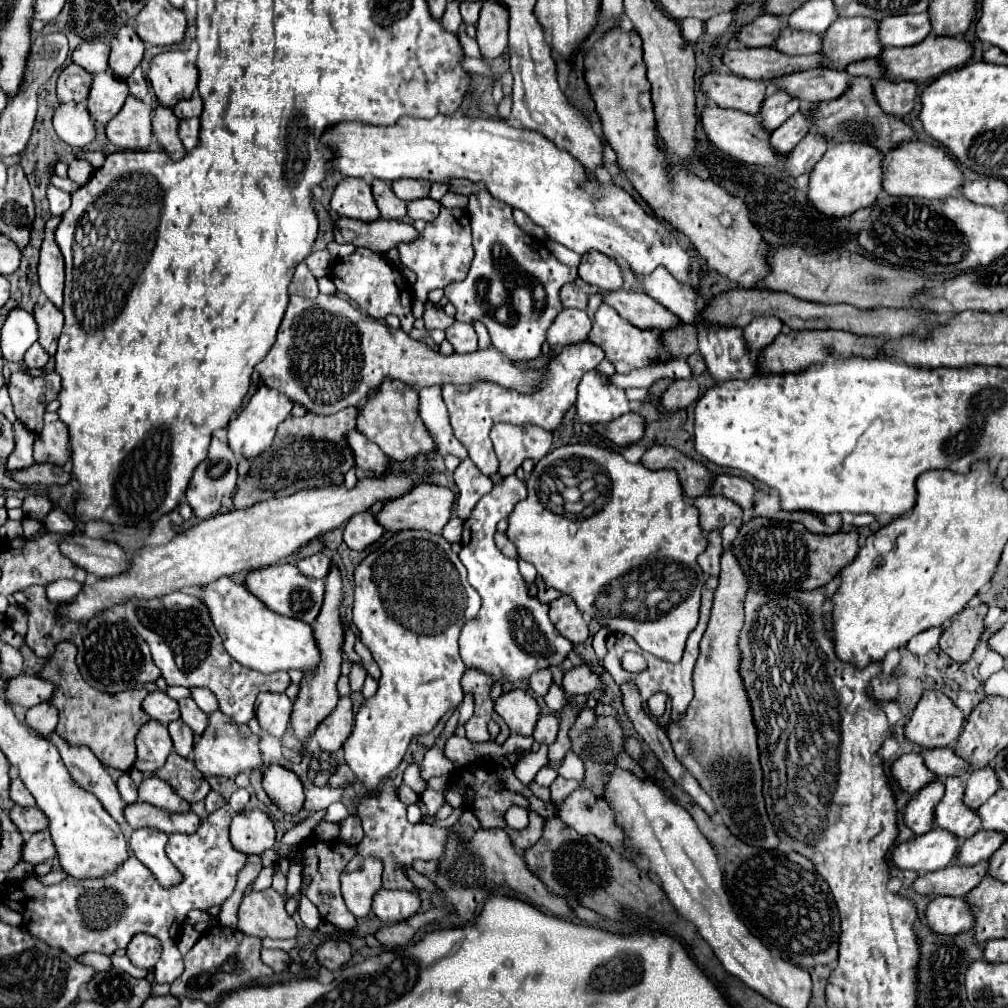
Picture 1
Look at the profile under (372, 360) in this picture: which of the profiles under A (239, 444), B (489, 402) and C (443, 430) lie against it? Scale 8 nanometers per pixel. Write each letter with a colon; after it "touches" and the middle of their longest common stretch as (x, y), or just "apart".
A: touches (280, 392)
B: touches (501, 386)
C: touches (430, 385)

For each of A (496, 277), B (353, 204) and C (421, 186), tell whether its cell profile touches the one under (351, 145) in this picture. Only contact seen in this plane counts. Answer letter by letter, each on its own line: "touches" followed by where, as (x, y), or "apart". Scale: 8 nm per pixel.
A: touches (498, 199)
B: touches (353, 176)
C: touches (412, 178)

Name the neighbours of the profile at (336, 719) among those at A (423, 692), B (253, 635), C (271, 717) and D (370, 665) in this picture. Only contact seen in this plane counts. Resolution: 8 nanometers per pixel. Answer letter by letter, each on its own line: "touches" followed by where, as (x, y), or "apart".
A: touches (349, 734)
B: apart
C: apart
D: apart

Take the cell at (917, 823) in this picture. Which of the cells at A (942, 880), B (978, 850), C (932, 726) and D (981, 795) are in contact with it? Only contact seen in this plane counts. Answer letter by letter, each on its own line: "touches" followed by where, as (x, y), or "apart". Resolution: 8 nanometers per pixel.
A: apart
B: apart
C: apart
D: apart

